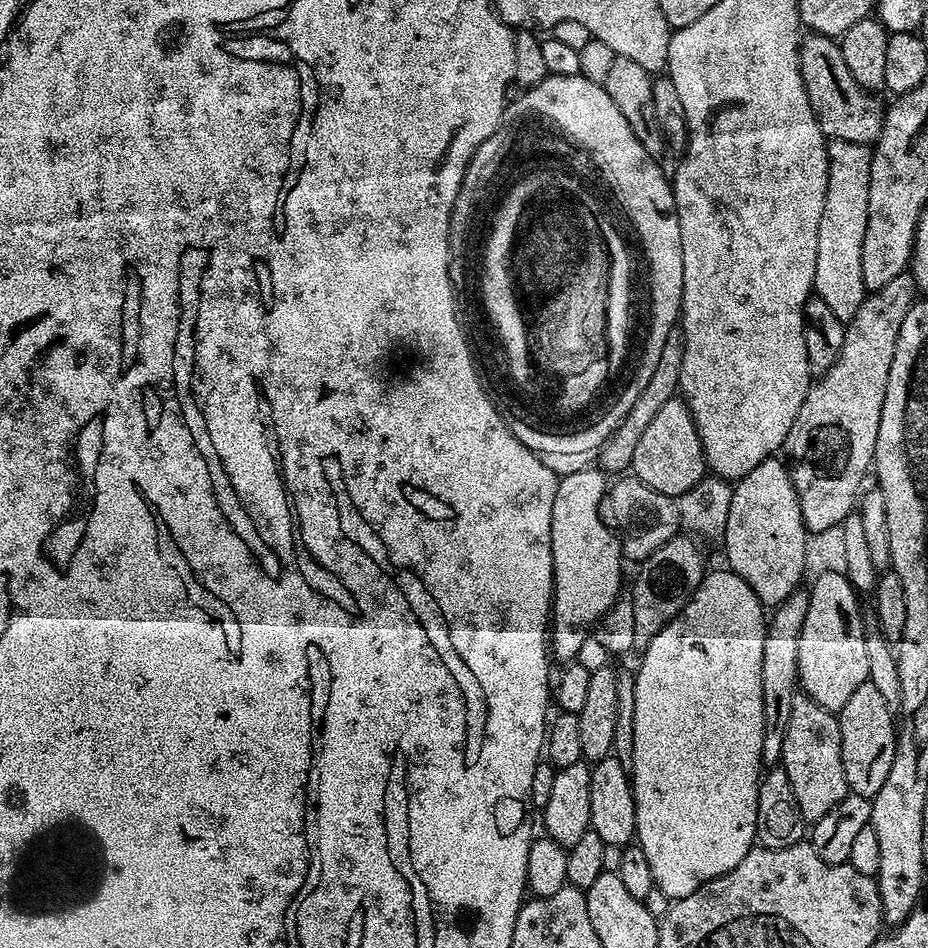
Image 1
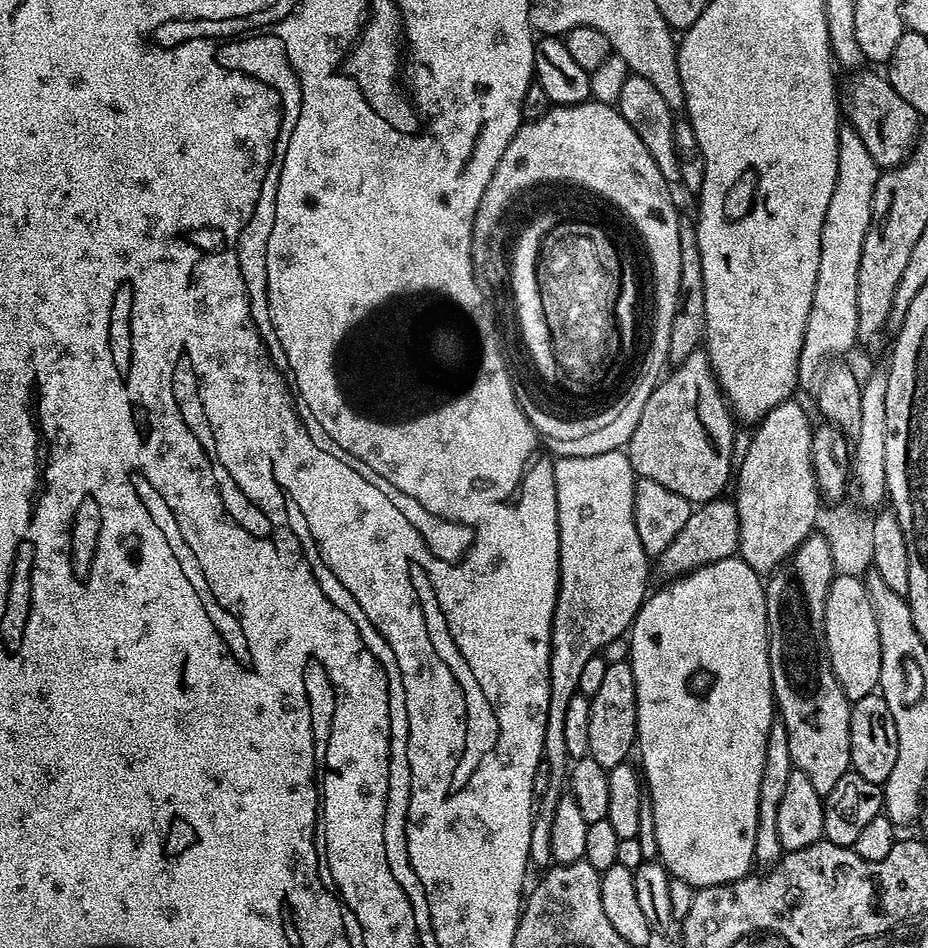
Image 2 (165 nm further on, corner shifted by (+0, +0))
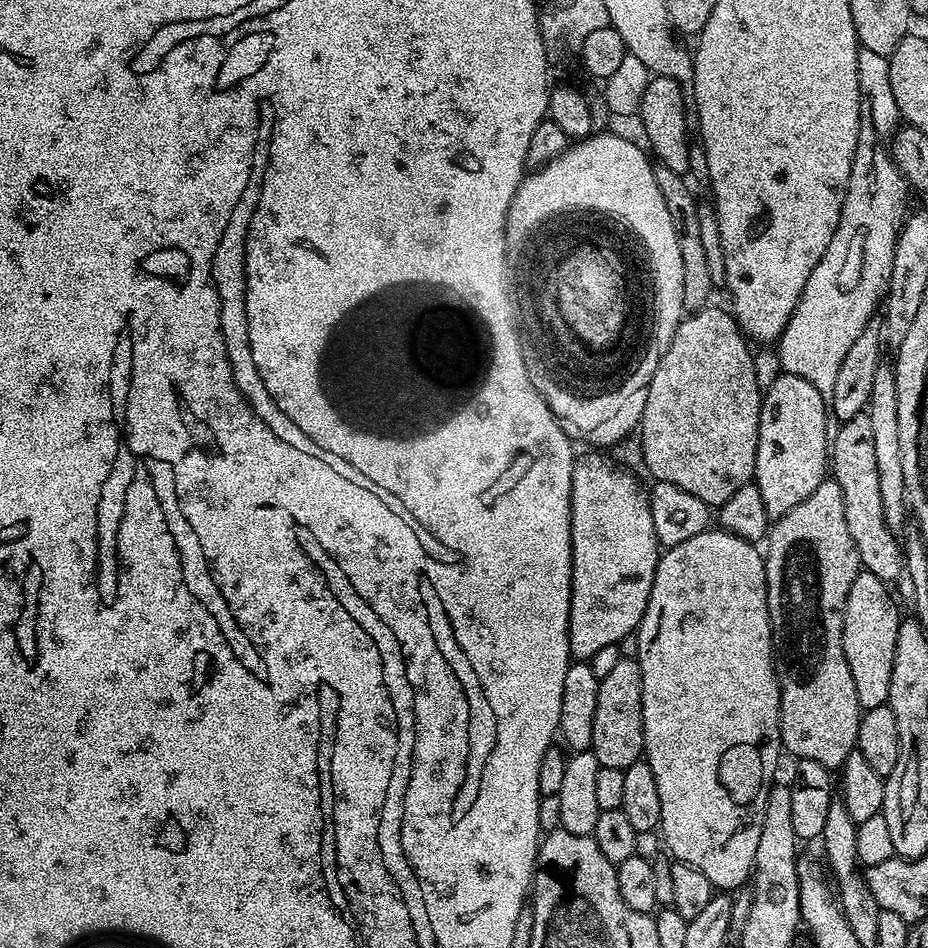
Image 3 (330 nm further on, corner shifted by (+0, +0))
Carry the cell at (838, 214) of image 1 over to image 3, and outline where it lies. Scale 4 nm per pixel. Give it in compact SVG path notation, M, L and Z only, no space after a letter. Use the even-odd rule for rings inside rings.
M858 47L858 90L860 91L860 133L858 134L858 146L854 150L854 162L850 170L848 189L844 195L844 205L842 206L840 221L834 230L834 238L830 238L830 246L826 246L826 254L822 254L818 266L814 266L814 270L806 282L806 290L802 290L802 298L798 298L798 302L790 314L790 322L784 328L784 332L780 335L778 341L781 369L783 369L787 375L806 378L806 382L810 382L810 386L814 386L814 390L818 390L818 394L822 394L825 398L831 397L832 395L834 382L838 379L838 369L842 366L842 358L846 358L846 353L850 350L850 346L854 346L854 341L858 339L858 334L862 334L864 327L873 323L875 316L872 315L875 314L876 307L878 307L878 312L882 301L885 299L885 293L888 290L891 263L894 260L896 236L900 232L900 225L906 215L906 209L904 209L904 207L908 204L908 192L910 193L910 185L904 179L902 173L899 172L898 166L893 162L889 145L886 143L892 140L898 128L898 121L901 119L898 102L894 102L894 89L890 86L890 62L888 61L888 57L874 54L874 50L866 50L865 48Z

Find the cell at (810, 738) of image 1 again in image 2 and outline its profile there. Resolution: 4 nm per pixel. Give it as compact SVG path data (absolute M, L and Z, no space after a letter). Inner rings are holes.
M813 534L795 548L792 555L767 577L764 585L766 598L766 622L768 623L768 661L772 694L778 709L778 719L786 726L790 738L790 758L795 771L806 774L814 790L821 798L828 796L838 783L838 778L852 767L850 758L850 714L852 704L846 698L834 670L824 641L824 615L826 614L826 594L830 590L832 577L837 575L831 558L826 537Z

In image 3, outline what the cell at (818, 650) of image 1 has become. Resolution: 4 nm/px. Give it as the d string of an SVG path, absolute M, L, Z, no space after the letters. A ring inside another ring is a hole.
M861 570L854 578L854 586L850 586L850 594L846 598L842 646L846 662L850 666L850 678L854 678L854 690L858 690L858 702L864 710L885 707L890 694L894 646L898 642L898 626L902 613L896 609L888 588L885 581Z

